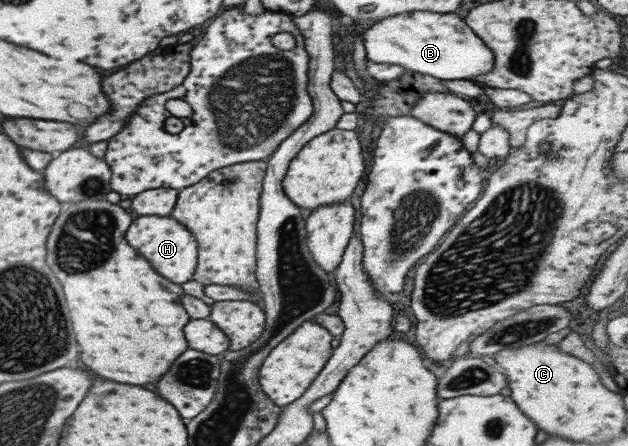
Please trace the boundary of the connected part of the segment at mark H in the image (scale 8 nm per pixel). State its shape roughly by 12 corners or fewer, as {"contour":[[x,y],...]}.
{"contour":[[138,216],[125,240],[175,284],[192,279],[197,243],[161,216]]}

